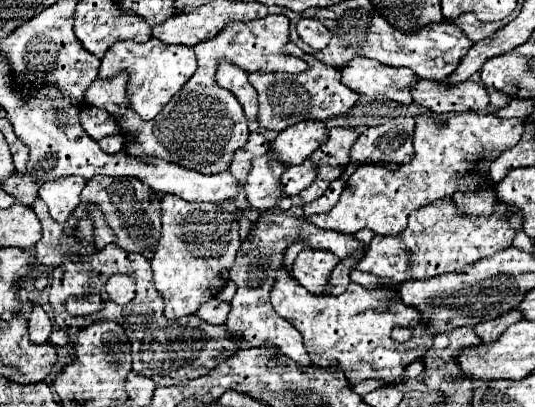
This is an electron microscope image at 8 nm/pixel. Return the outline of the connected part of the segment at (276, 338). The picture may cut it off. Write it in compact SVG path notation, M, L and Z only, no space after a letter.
M263 212L259 216L259 220L253 224L247 240L243 240L243 244L237 252L237 258L235 258L233 266L229 268L229 280L235 282L237 292L231 300L231 312L227 316L225 326L227 326L227 332L229 332L231 338L245 340L245 342L239 342L241 350L257 348L265 342L271 342L285 356L293 358L301 366L311 366L313 362L311 362L311 358L309 358L309 354L303 346L301 334L285 318L279 318L279 314L275 314L275 310L269 302L269 292L275 284L277 270L283 266L285 250L293 242L307 242L309 248L329 250L339 258L347 258L347 254L357 254L359 250L365 252L365 246L349 234L339 234L339 232L333 232L333 230L319 230L317 226L311 226L303 218L293 218L285 212Z

